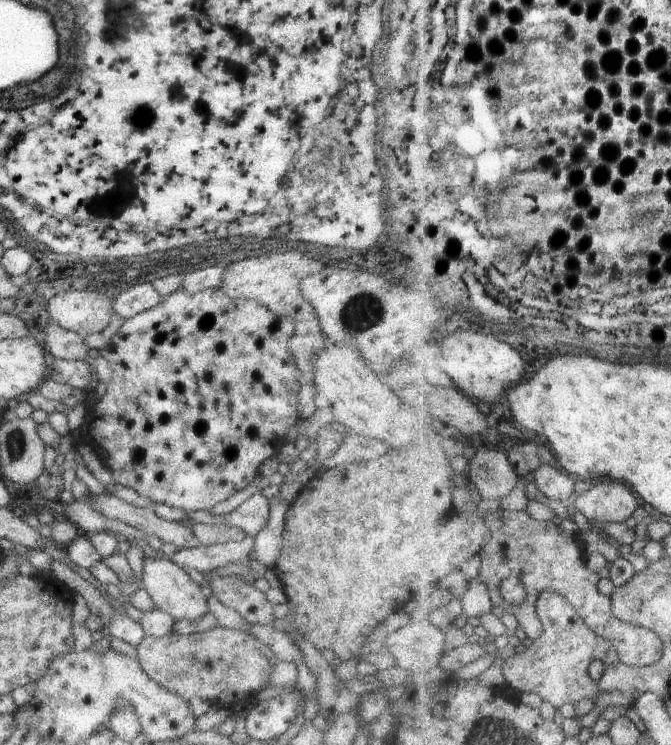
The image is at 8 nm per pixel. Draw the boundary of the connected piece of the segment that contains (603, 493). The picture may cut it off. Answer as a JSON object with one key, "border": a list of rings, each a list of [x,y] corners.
{"border":[[[605,480],[580,495],[575,505],[594,523],[626,523],[640,508],[640,500],[626,484]]]}

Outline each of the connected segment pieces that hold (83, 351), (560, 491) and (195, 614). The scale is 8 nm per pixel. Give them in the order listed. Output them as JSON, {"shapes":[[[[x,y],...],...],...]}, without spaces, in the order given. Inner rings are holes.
{"shapes":[[[[50,319],[43,332],[46,350],[54,359],[83,361],[87,356],[88,347],[84,340],[73,331],[62,328],[55,321]]],[[[558,463],[540,465],[536,468],[537,484],[544,497],[569,503],[576,493],[578,478],[560,467]]],[[[144,558],[143,568],[142,588],[148,592],[155,607],[170,614],[175,622],[186,619],[196,623],[209,612],[207,599],[202,594],[202,586],[194,582],[184,569],[169,562],[167,558]]]]}

